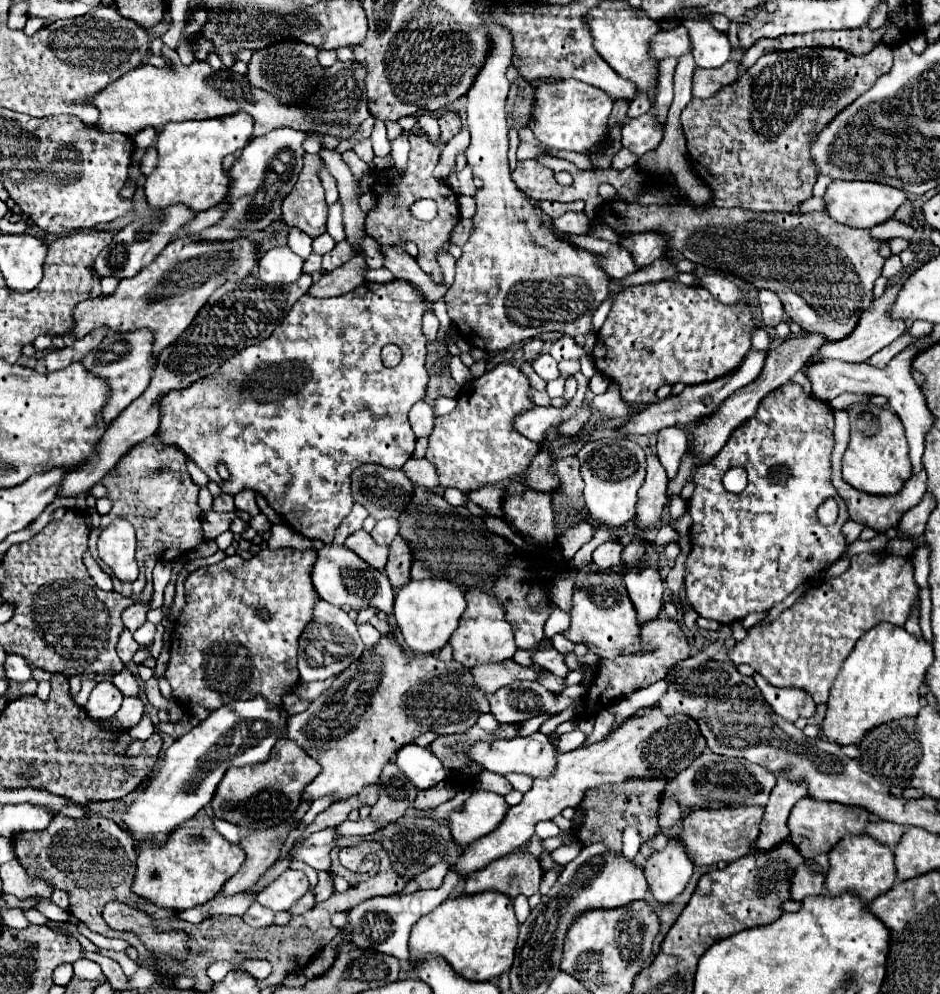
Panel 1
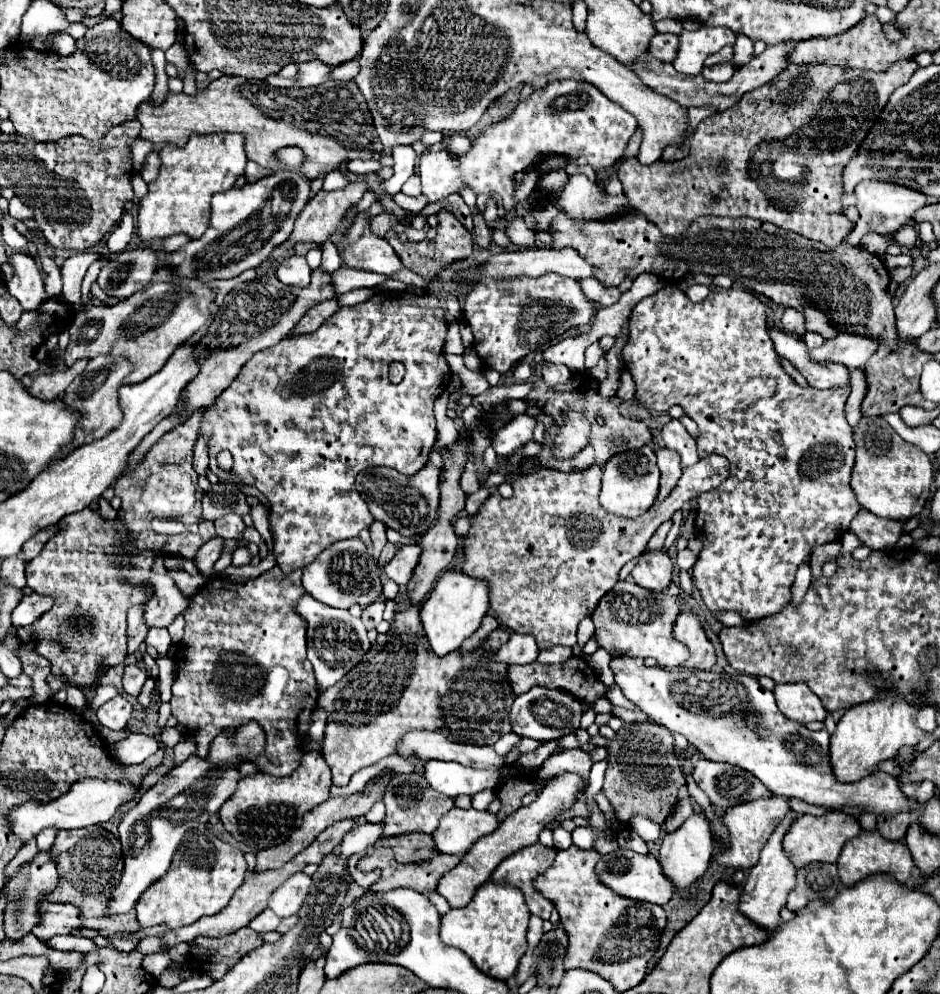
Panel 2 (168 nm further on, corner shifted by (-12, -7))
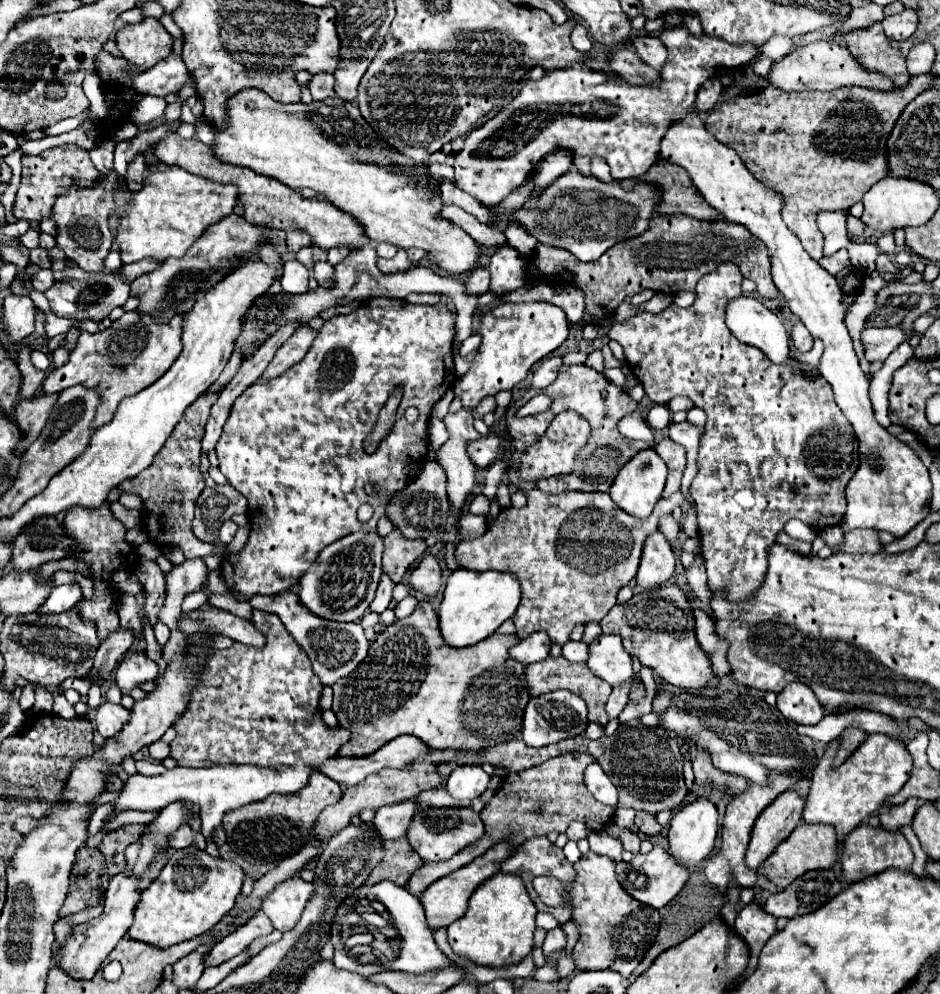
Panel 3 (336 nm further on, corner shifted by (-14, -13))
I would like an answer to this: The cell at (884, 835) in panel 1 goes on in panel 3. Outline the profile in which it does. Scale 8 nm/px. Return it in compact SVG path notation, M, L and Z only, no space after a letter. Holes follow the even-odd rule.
M910 798L904 804L898 804L898 806L892 806L892 808L882 806L880 814L878 814L882 828L884 830L902 830L904 826L910 826L916 808L918 808L916 798Z

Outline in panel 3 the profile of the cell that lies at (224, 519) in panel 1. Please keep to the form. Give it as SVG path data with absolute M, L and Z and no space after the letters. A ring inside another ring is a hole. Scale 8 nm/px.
M202 558L184 560L180 566L174 566L166 576L166 602L160 610L160 622L170 630L176 630L176 620L180 616L180 606L186 594L200 590L206 584L208 568Z

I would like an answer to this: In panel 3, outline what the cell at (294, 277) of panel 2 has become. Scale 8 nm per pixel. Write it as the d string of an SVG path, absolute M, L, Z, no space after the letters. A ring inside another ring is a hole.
M298 260L284 262L284 274L282 274L282 288L288 294L302 294L308 292L308 268L300 264Z

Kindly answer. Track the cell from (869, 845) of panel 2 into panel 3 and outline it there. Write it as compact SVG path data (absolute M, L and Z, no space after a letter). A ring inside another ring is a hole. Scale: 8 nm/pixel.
M860 824L854 828L846 838L842 846L842 876L848 882L858 882L868 876L874 876L878 872L884 872L888 868L898 870L910 870L914 862L914 854L902 832L888 832L882 828L872 828L868 824Z

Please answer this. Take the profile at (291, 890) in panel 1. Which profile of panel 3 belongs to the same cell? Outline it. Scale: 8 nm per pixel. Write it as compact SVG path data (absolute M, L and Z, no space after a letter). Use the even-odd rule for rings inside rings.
M300 876L280 882L262 902L262 912L272 920L274 928L286 932L300 920L304 904L312 896L314 886Z

